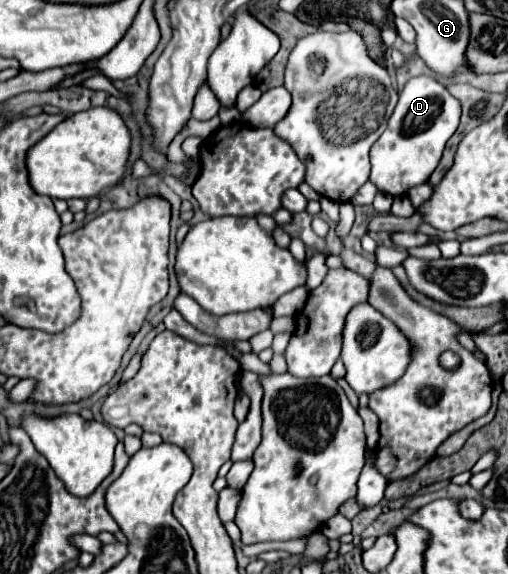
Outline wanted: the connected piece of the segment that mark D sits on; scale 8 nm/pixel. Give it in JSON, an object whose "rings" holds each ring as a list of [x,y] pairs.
{"rings":[[[415,76],[399,92],[399,102],[389,118],[387,130],[371,148],[371,182],[377,190],[403,196],[409,188],[429,180],[439,164],[445,142],[459,126],[461,104],[433,76]]]}

